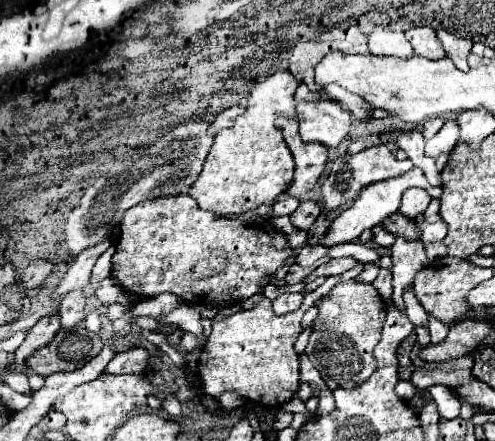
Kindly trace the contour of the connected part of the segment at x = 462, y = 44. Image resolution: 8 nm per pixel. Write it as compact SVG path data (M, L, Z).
M442 27L436 29L436 37L442 41L444 51L454 61L454 65L460 71L466 71L468 69L466 57L468 57L468 53L472 49L472 41L470 39L464 39L464 37L456 37L454 33L450 33L448 29L442 29Z

